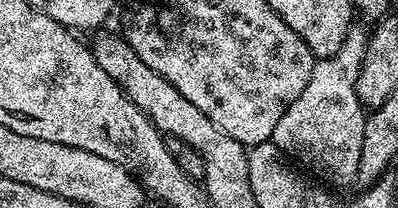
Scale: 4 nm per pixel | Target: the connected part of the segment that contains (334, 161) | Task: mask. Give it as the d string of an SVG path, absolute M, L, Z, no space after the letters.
M354 24L349 27L347 40L343 48L335 52L335 56L314 61L307 88L299 100L295 100L295 104L283 112L279 124L275 124L271 139L285 156L333 188L352 187L356 183L360 153L363 152L363 128L367 110L357 94L357 81L369 35L364 29L361 31L359 26Z

